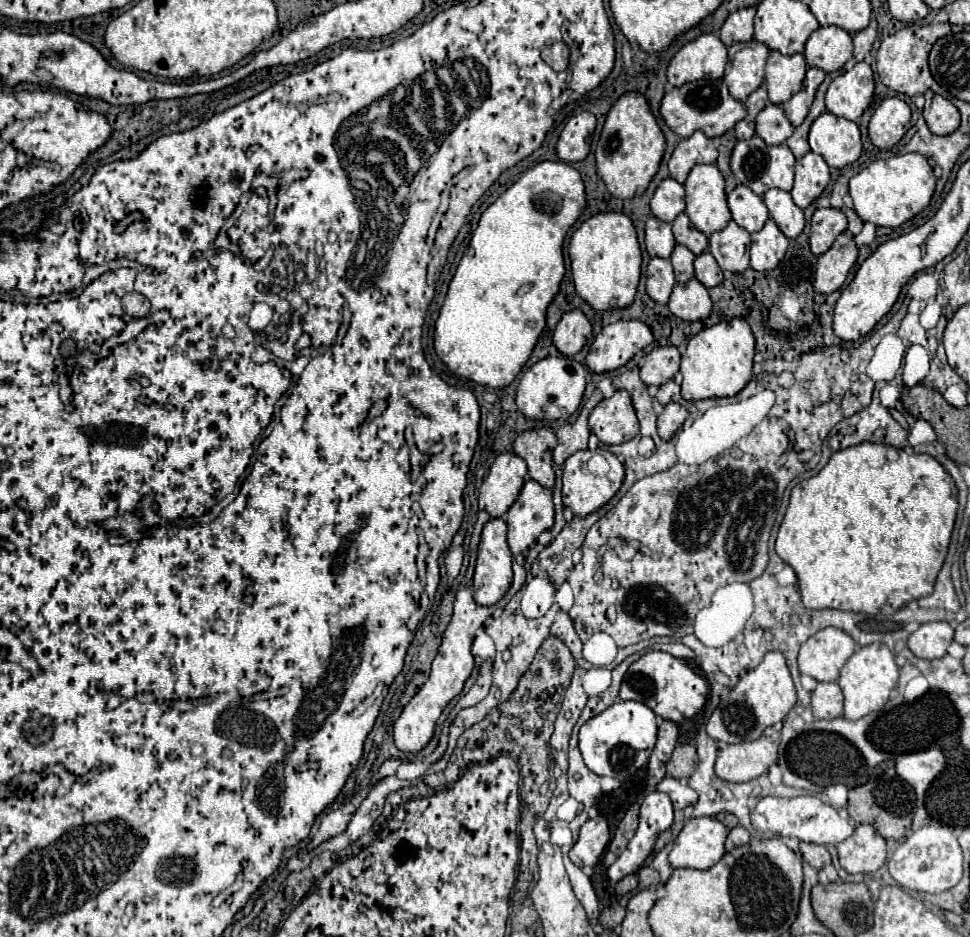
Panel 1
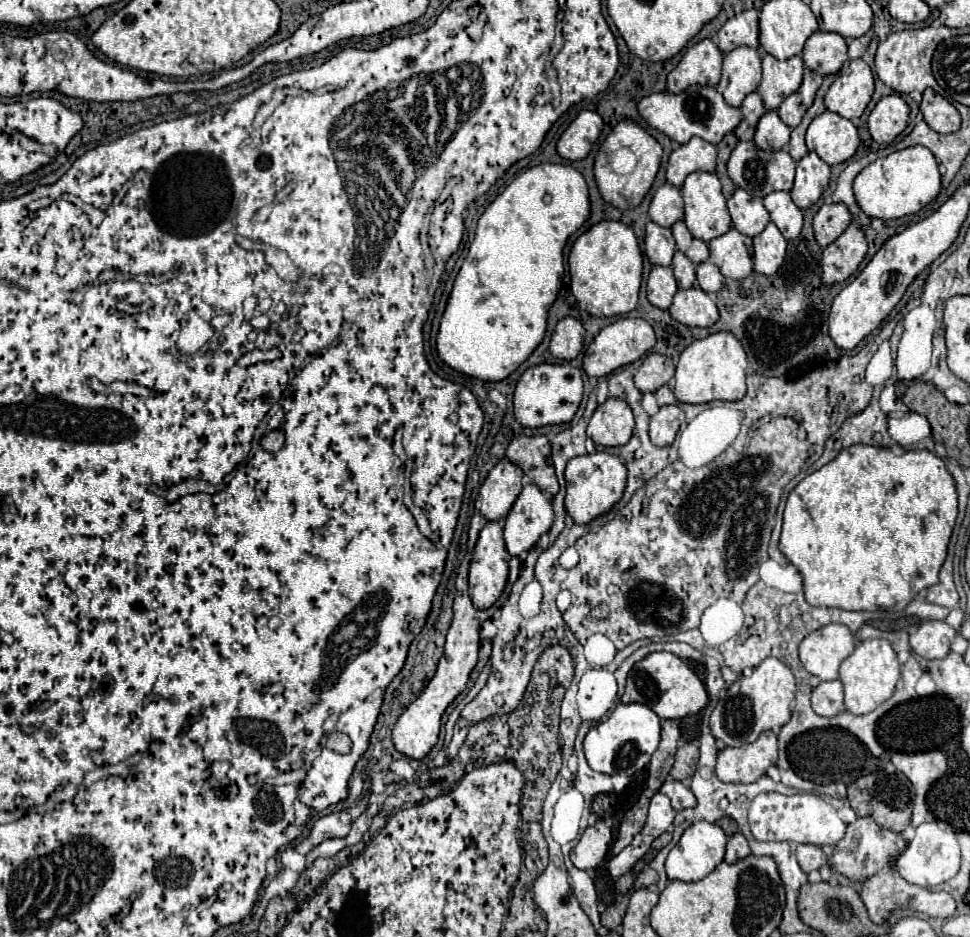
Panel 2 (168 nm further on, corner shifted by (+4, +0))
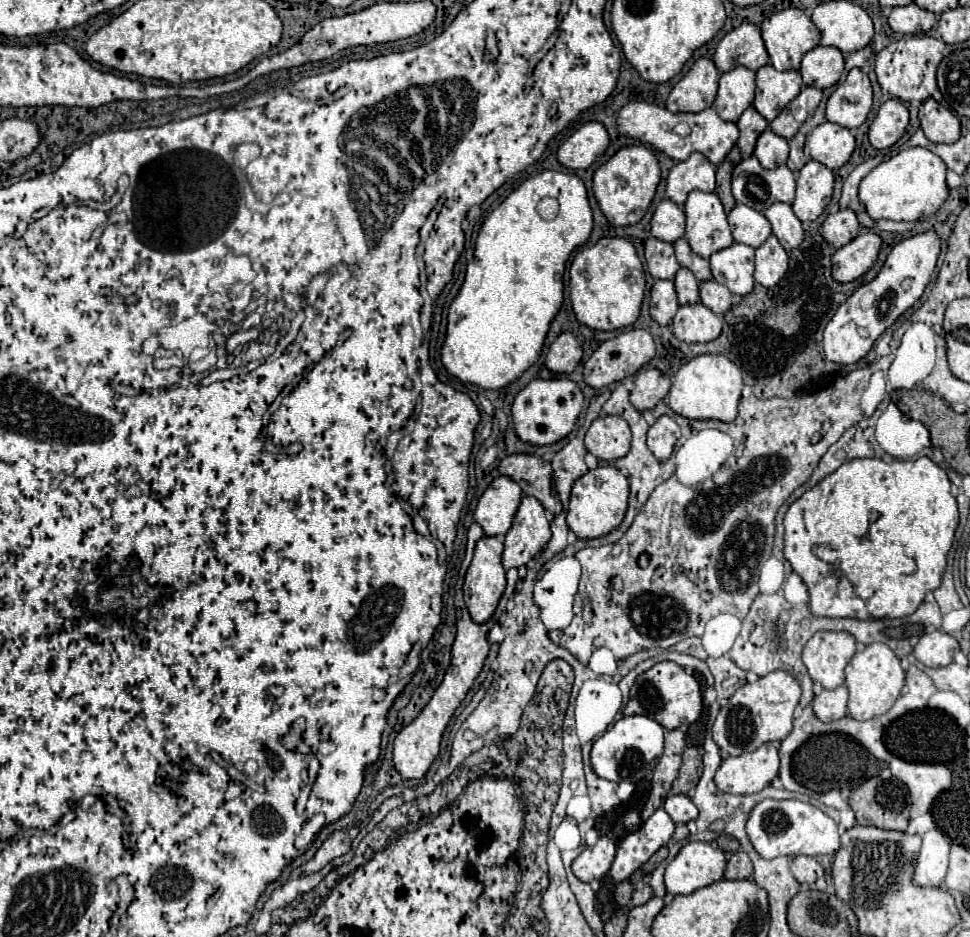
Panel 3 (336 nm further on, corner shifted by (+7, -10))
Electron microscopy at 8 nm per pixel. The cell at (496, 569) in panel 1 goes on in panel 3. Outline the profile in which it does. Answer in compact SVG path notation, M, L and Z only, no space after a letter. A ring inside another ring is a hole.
M483 536L475 546L473 562L467 570L463 592L465 592L465 604L469 608L469 614L473 616L473 620L477 624L483 624L493 616L493 612L499 604L499 598L505 590L507 580L505 580L505 568L501 564L501 552L503 552L503 538L501 536Z

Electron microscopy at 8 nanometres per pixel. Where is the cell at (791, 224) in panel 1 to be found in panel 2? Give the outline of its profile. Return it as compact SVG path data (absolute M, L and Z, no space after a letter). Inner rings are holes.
M772 192L764 196L764 206L770 212L770 220L784 230L784 238L794 240L804 224L802 210L792 202L788 192Z

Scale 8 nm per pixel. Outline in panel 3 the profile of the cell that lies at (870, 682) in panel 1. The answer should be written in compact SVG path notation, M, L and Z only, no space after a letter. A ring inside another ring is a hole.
M883 642L869 644L863 652L857 652L847 664L845 676L847 676L845 684L849 688L849 716L855 720L871 720L875 716L885 714L895 704L905 684L905 672L901 668L899 658Z

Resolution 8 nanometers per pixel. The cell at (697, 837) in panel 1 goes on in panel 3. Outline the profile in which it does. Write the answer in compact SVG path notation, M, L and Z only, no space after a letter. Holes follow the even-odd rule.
M689 842L665 870L667 892L673 896L687 896L703 886L719 882L725 864L727 856L723 850L707 842Z

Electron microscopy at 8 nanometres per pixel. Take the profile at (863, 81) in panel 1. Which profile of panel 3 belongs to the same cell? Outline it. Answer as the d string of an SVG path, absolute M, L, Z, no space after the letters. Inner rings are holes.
M861 68L849 70L843 84L827 100L827 120L845 128L857 128L867 120L873 104L869 76Z

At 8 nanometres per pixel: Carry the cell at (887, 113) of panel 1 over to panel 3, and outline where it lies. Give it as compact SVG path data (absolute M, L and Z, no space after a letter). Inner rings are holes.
M887 100L881 104L873 124L869 126L869 142L873 148L883 150L893 146L905 132L909 124L909 110L901 100Z

